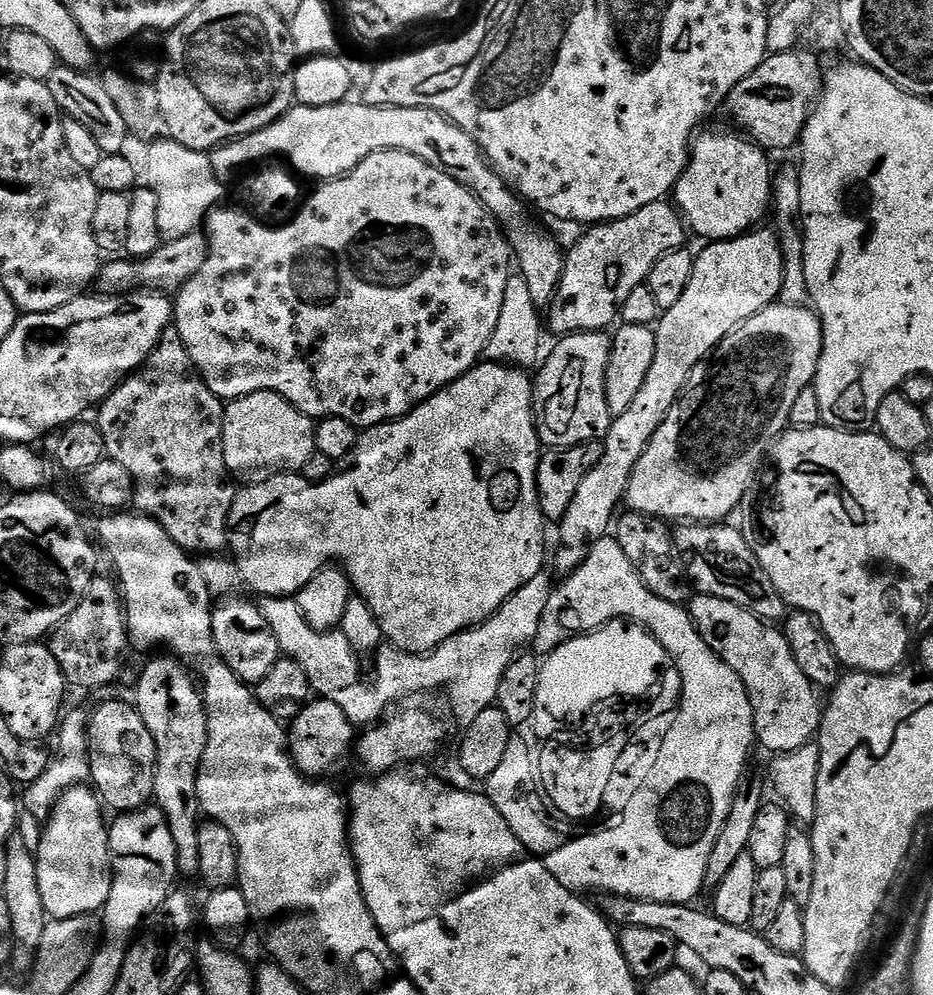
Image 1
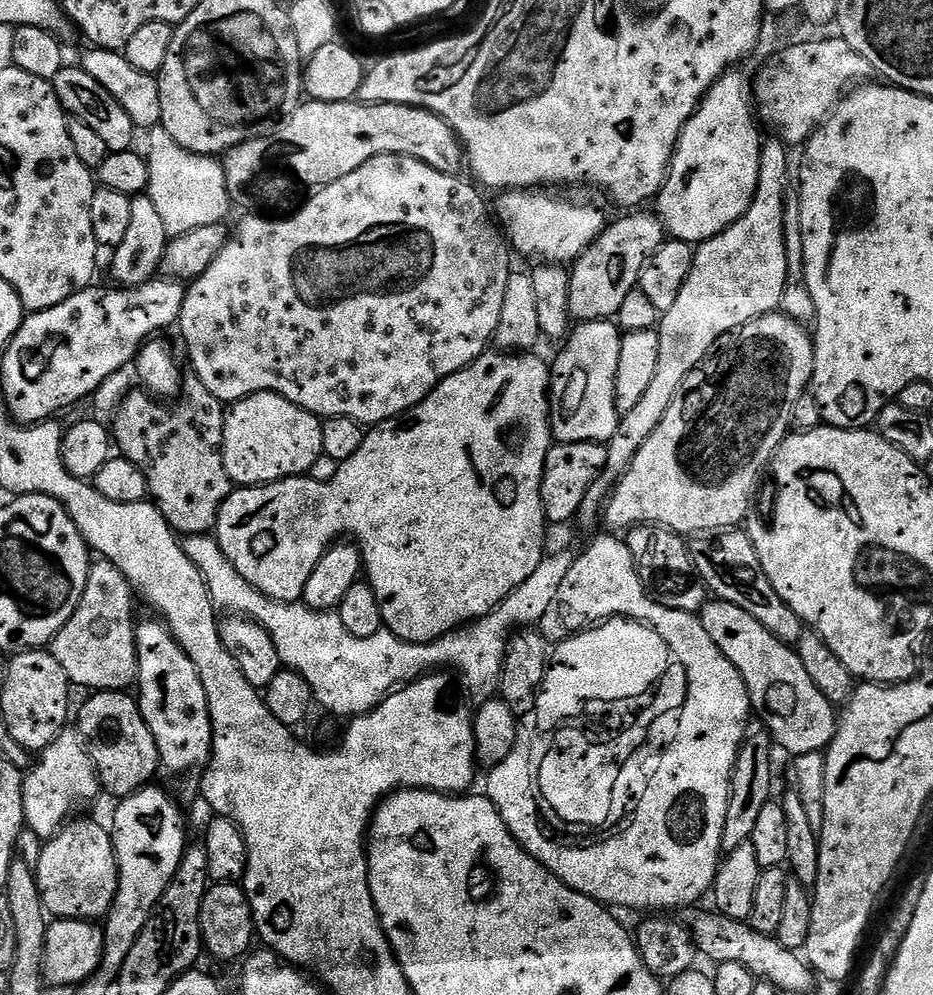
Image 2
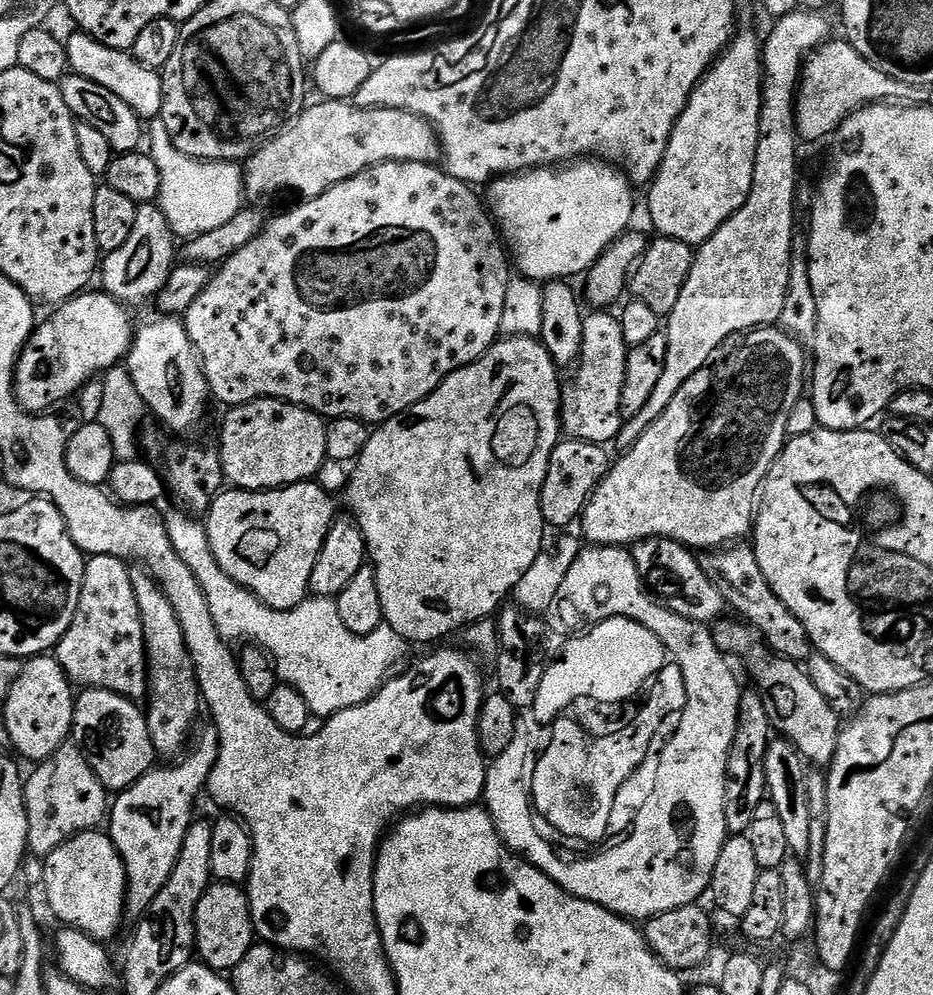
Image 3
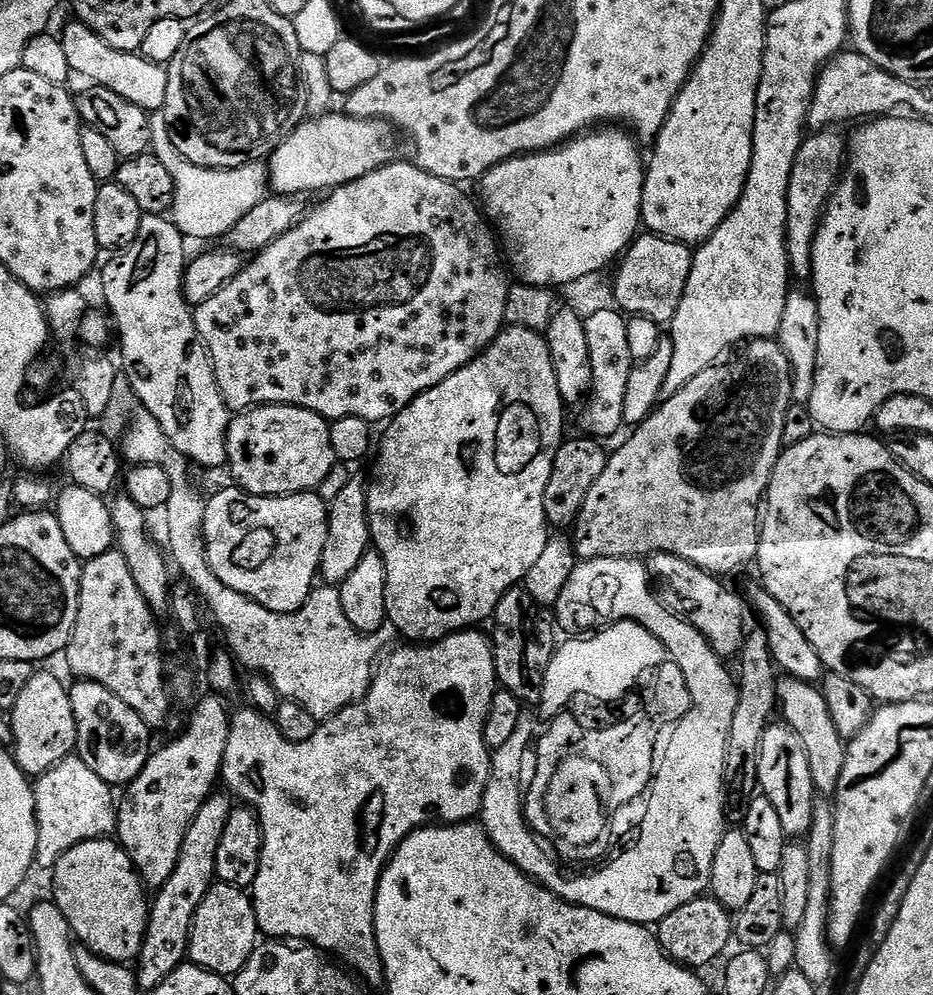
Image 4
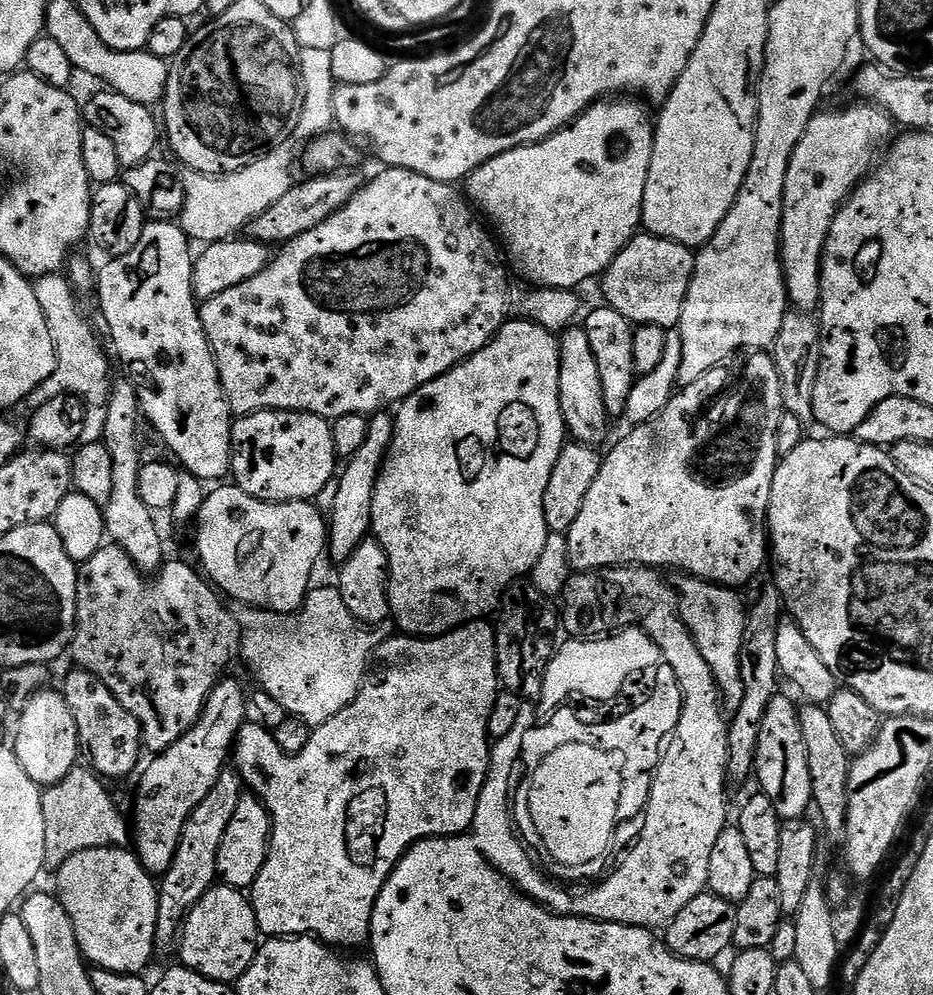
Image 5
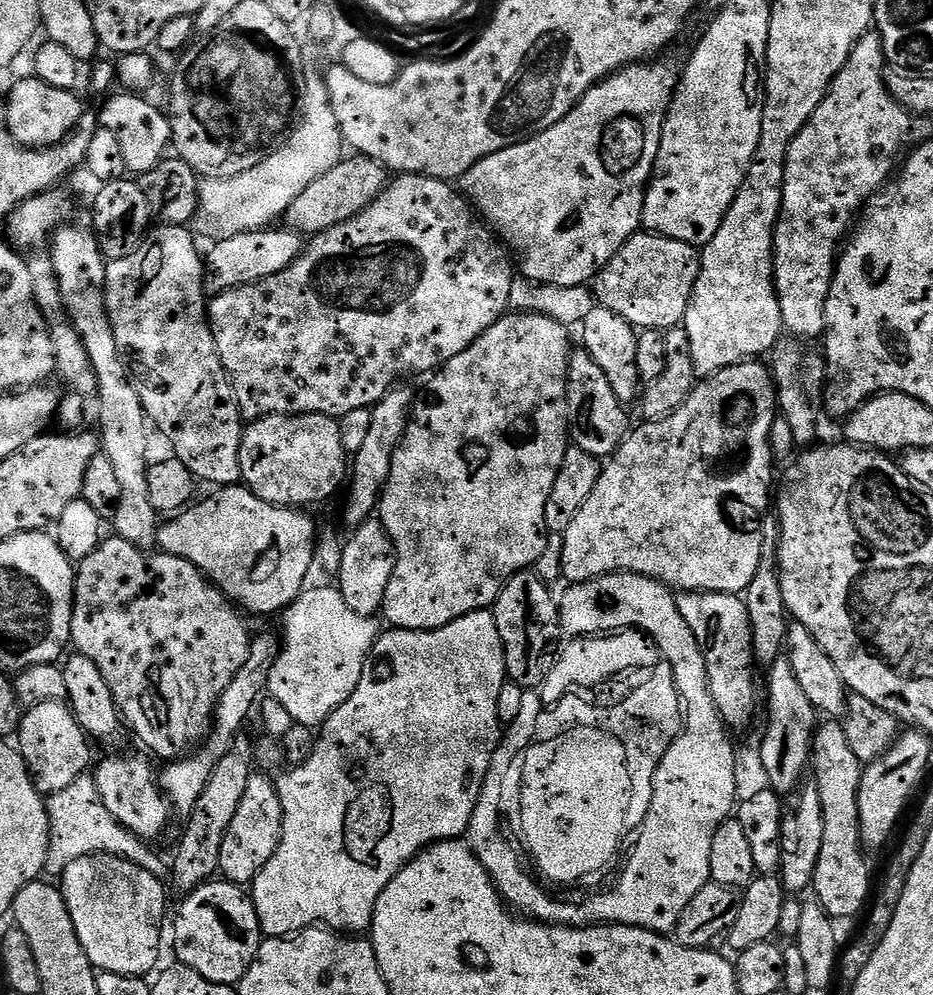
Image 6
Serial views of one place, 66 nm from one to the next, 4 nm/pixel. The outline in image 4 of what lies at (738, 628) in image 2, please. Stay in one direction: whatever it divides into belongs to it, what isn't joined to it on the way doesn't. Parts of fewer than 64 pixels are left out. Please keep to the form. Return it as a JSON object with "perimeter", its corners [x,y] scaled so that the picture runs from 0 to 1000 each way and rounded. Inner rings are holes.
{"perimeter":[[[840,681],[832,688],[832,706],[839,727],[845,728],[855,742],[860,742],[860,750],[864,750],[864,758],[868,762],[868,778],[872,782],[872,790],[880,801],[891,801],[898,790],[898,781],[902,778],[906,745],[901,744],[898,734],[894,734],[894,726],[890,726],[890,714],[885,714],[885,702],[878,690],[865,683]]]}

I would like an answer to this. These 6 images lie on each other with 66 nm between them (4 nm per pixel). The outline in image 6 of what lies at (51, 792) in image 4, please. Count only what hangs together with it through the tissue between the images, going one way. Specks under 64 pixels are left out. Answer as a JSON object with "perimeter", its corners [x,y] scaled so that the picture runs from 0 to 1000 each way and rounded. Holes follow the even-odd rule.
{"perimeter":[[[94,778],[86,780],[71,794],[55,797],[49,806],[51,813],[51,850],[46,877],[54,882],[66,880],[71,871],[84,862],[118,857],[148,869],[166,879],[173,877],[171,864],[155,845],[135,834],[114,814],[104,796],[102,783]]]}

